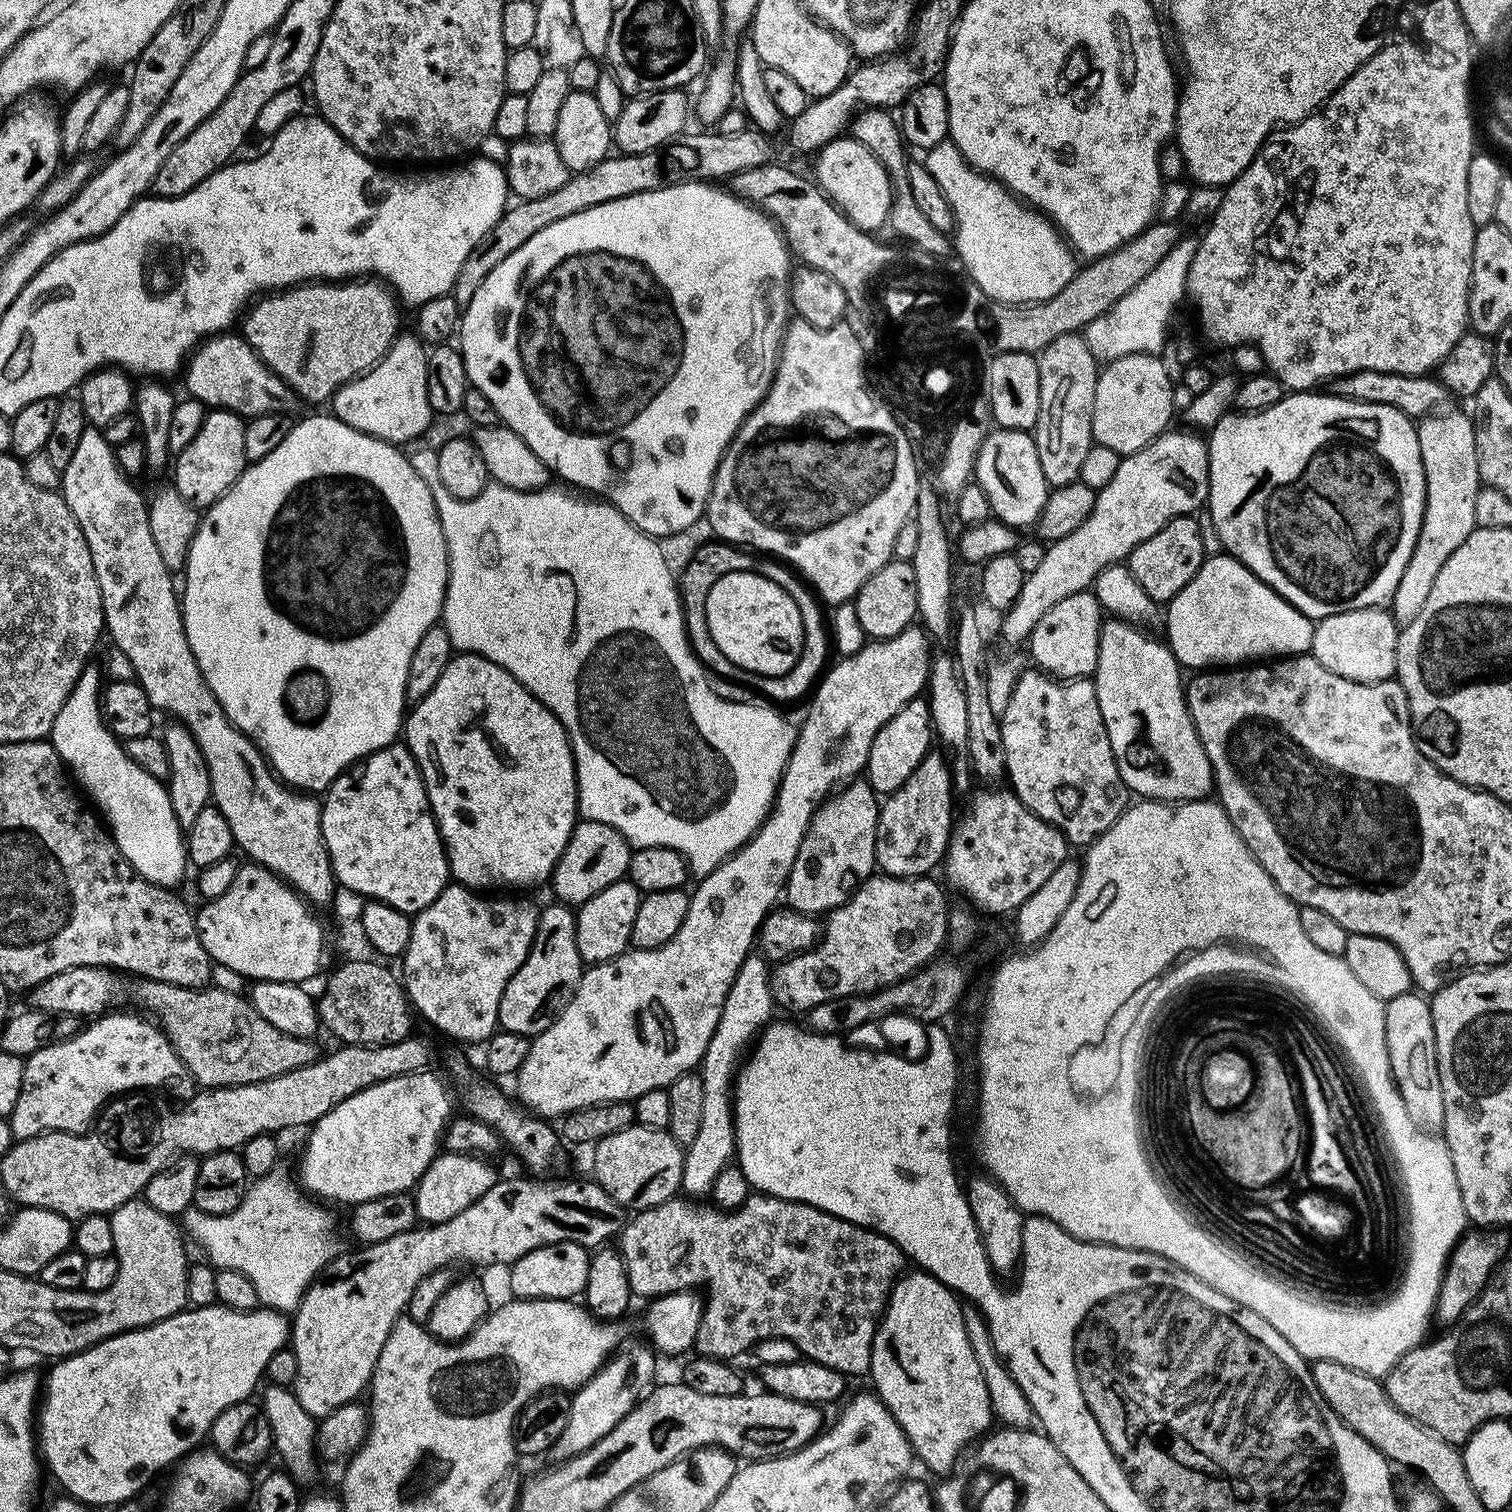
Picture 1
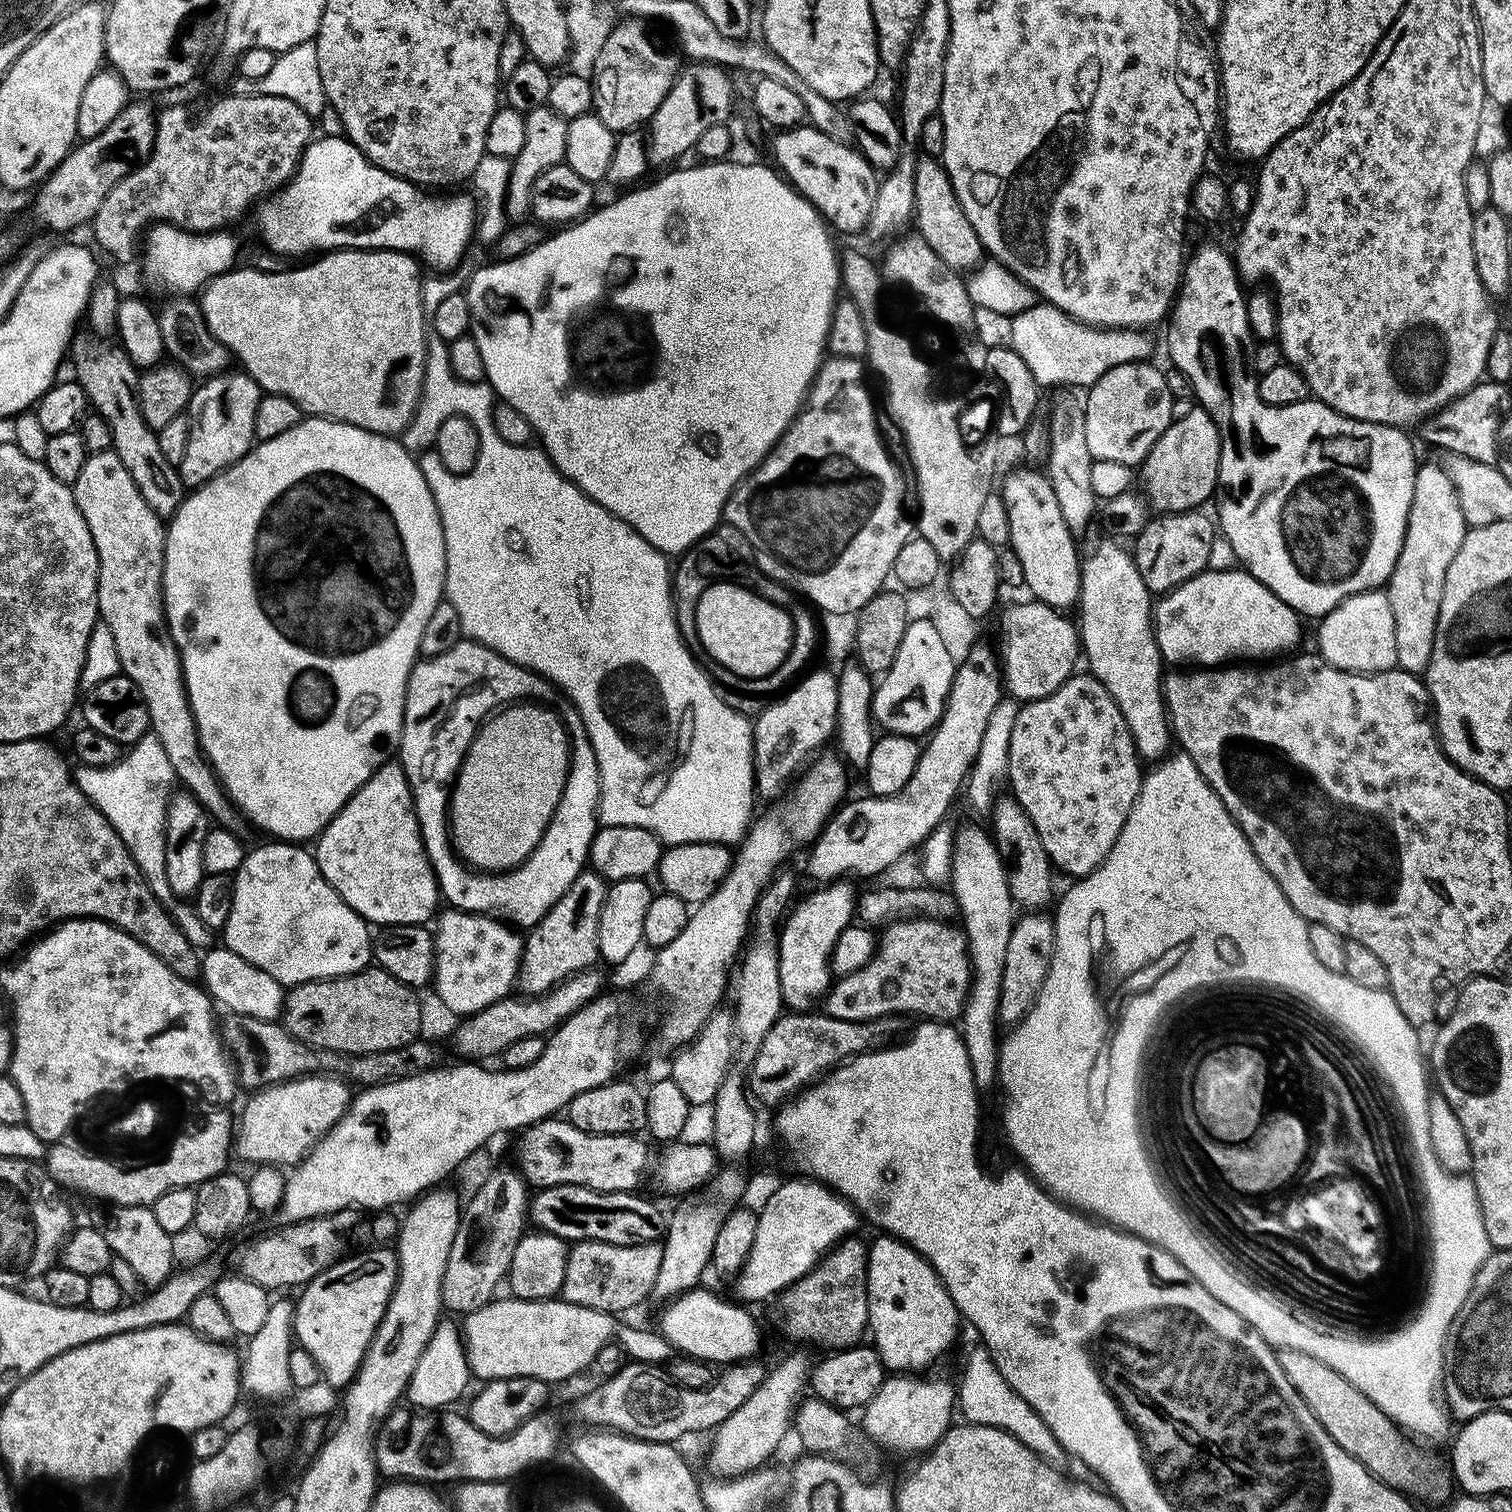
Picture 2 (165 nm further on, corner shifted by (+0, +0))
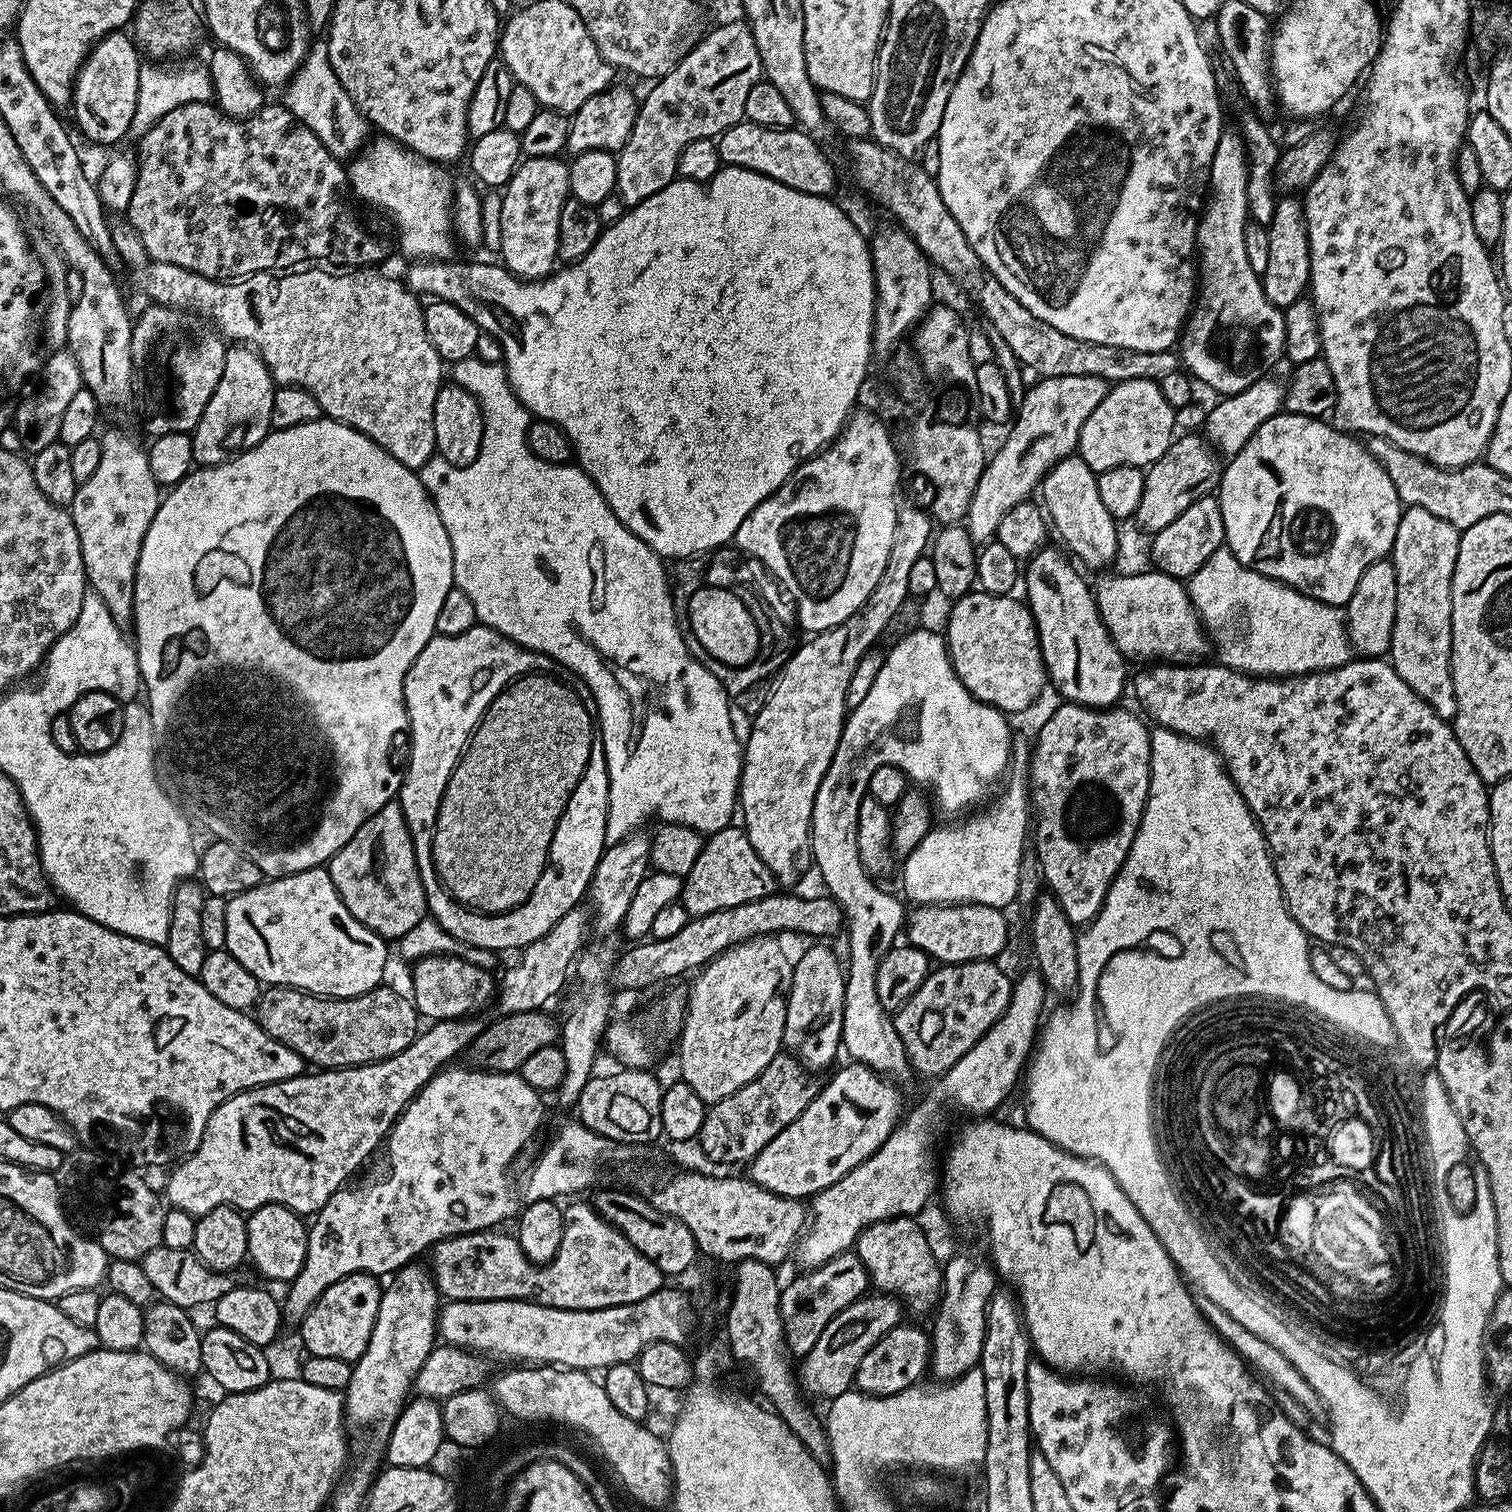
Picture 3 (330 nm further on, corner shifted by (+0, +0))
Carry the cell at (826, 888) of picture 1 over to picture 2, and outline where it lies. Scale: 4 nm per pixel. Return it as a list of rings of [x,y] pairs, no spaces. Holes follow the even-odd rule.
[[[841,878],[816,886],[816,889],[787,913],[778,932],[778,978],[782,982],[782,998],[792,1012],[811,1012],[827,996],[834,980],[832,951],[840,932],[853,923],[858,912],[858,892]]]

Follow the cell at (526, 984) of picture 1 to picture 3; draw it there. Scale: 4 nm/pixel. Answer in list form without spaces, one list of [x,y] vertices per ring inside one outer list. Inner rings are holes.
[[[644,830],[631,832],[626,838],[607,845],[588,884],[586,893],[591,915],[594,917],[594,928],[601,932],[601,937],[608,938],[612,931],[619,929],[626,918],[626,910],[630,906],[630,898],[634,898],[634,890],[647,878],[650,871],[651,835]]]

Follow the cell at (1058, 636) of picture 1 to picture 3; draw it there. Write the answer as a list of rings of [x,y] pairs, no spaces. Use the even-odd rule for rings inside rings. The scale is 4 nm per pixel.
[[[973,590],[967,596],[959,597],[952,605],[946,627],[948,657],[952,659],[954,670],[975,700],[989,704],[1005,714],[1024,712],[1044,692],[1044,684],[1049,683],[1048,669],[1044,667],[1040,639],[1036,633],[1036,623],[1027,603],[1016,601],[1015,595],[995,596],[989,592]]]

